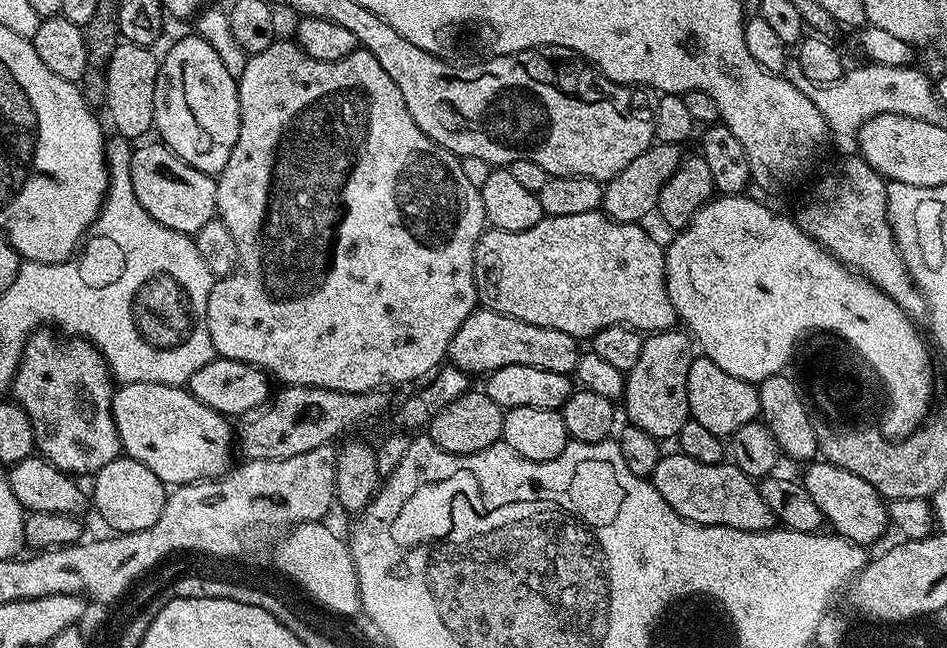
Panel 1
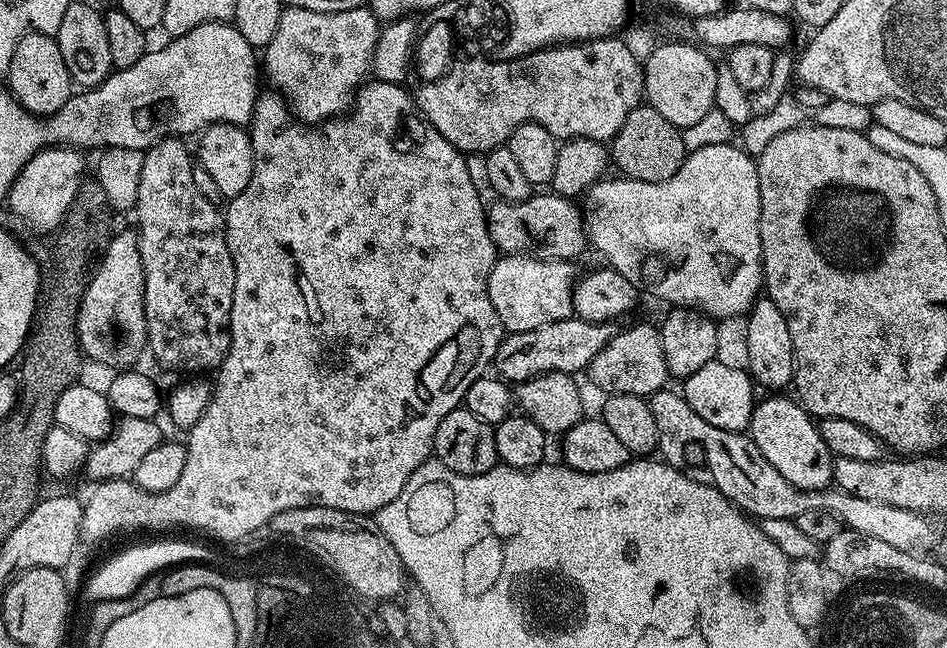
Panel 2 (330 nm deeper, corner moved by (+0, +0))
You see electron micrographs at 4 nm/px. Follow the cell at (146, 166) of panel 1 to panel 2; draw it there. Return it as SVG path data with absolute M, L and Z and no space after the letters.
M135 231L113 235L104 252L104 258L92 275L90 286L80 303L80 313L76 315L76 339L80 341L80 351L96 364L105 364L111 370L128 370L140 355L145 355L148 347L146 306L143 304L144 272L140 242Z

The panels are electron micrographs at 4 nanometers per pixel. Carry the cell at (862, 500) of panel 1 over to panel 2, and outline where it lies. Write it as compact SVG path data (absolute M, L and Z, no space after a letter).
M772 394L769 400L761 399L752 412L750 435L762 450L766 462L802 492L819 492L833 483L832 465L834 457L829 452L817 421L795 399L787 400L784 394Z

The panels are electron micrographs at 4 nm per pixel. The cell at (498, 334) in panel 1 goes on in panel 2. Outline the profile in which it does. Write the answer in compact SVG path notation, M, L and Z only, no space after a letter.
M636 324L633 328L621 327L598 354L594 354L588 363L586 376L592 379L596 388L601 388L604 394L617 396L618 394L634 394L651 398L655 392L665 391L666 382L669 383L666 354L662 354L662 338L659 327L653 324Z

